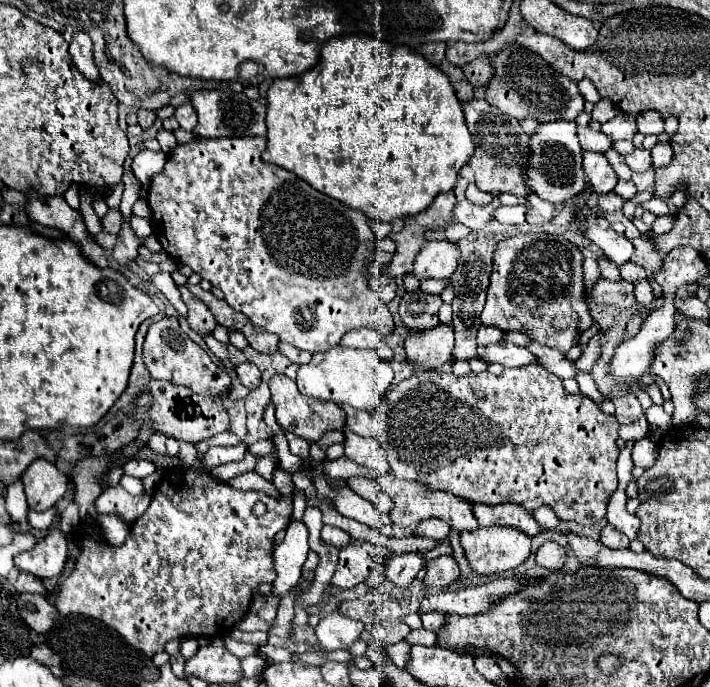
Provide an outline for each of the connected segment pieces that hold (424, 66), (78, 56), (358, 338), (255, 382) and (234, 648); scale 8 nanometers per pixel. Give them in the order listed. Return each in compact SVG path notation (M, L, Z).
M340 36L340 38L330 38L324 44L320 62L300 74L300 76L290 76L290 78L278 78L272 82L268 88L268 114L266 114L266 126L268 126L268 148L262 154L264 162L278 164L296 176L304 178L308 184L312 184L316 190L320 190L326 196L332 196L340 202L344 202L350 208L356 208L364 212L368 218L376 222L392 222L396 218L406 218L414 216L422 210L426 210L434 196L440 192L448 192L456 186L458 172L460 168L472 158L474 154L474 142L472 136L468 134L466 122L464 122L464 110L460 100L456 98L454 86L448 80L448 76L432 66L422 54L414 52L408 46L396 46L390 42L382 42L378 38L366 38L366 36Z
M74 32L72 42L70 42L70 58L74 66L90 80L100 80L100 74L92 62L92 42L88 34L84 32Z
M372 328L350 330L348 334L344 334L344 338L340 340L340 344L342 346L350 346L350 348L370 348L380 358L386 358L386 360L390 360L394 356L394 350L386 344L384 336L378 330L372 330Z
M244 362L244 364L236 366L236 372L238 372L238 378L242 380L242 384L246 388L250 388L250 390L260 386L260 382L262 382L262 374L260 374L260 370L252 362Z
M226 636L226 638L224 638L224 645L231 654L238 656L238 658L258 654L257 646L252 644L237 642L232 638L230 638L230 636Z

